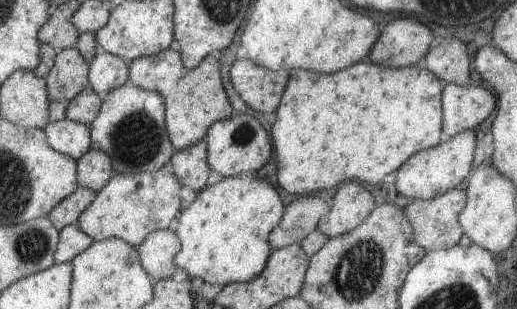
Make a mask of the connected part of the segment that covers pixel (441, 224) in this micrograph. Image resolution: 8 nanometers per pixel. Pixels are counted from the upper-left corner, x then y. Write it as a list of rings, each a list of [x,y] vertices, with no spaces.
[[[453,188],[430,200],[413,200],[412,203],[403,202],[402,210],[412,227],[414,240],[419,244],[419,247],[422,247],[426,252],[430,252],[457,244],[463,233],[458,222],[458,215],[465,207],[465,204],[465,190]]]

